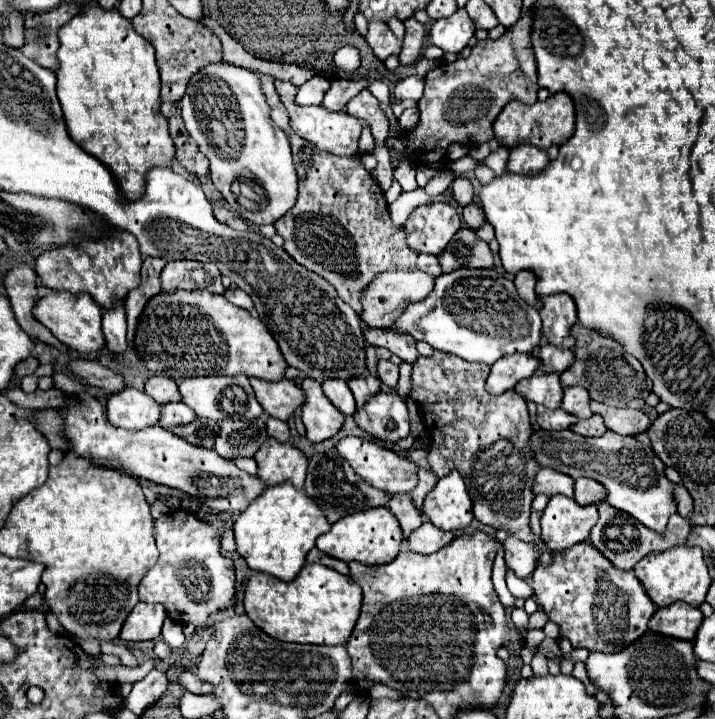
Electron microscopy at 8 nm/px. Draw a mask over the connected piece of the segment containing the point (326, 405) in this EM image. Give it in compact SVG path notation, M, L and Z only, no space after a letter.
M304 380L302 390L306 394L306 402L302 406L302 420L306 426L306 438L310 442L324 442L332 438L344 426L344 414L328 402L322 392L322 386L316 380Z

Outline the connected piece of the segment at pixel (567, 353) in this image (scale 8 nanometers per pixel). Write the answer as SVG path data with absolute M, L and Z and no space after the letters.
M546 344L540 348L540 360L542 360L542 368L546 372L562 374L572 364L574 352L572 350L560 350L552 344Z

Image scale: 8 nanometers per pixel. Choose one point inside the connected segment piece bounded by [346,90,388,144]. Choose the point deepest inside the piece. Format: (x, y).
(365, 106)

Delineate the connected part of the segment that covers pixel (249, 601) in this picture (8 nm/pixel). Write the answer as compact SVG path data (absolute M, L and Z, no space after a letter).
M306 564L294 582L282 584L280 580L264 574L252 574L246 592L244 608L248 618L268 636L282 642L298 644L346 644L352 634L362 606L362 590L348 576L320 564Z

